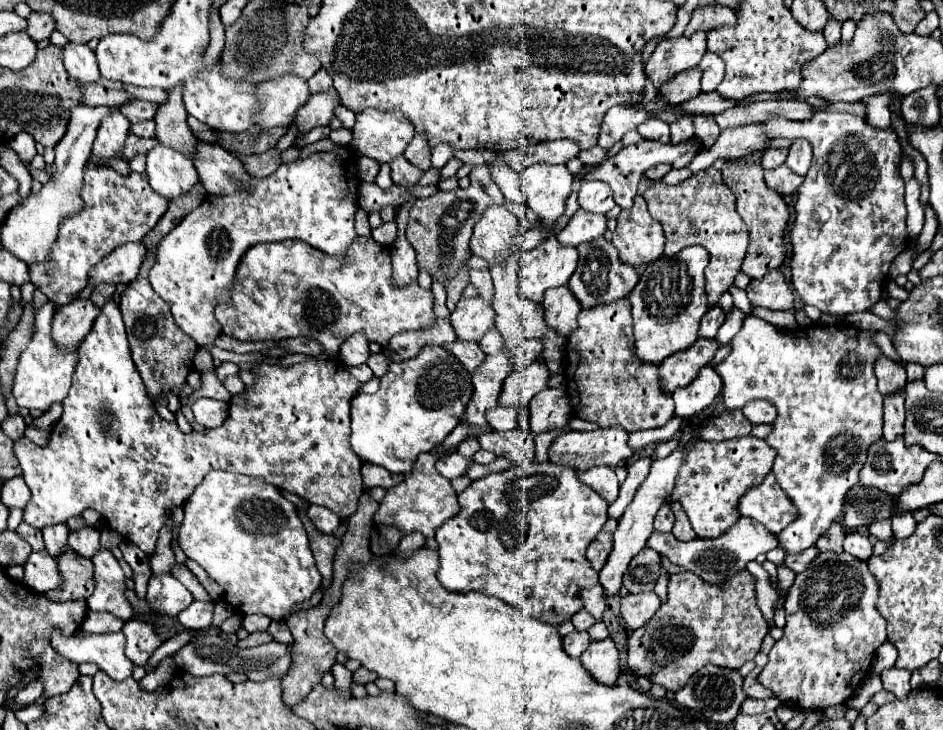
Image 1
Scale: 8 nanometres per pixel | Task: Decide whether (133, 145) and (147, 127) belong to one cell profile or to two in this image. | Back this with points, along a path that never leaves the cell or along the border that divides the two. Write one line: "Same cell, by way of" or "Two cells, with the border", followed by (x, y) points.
Two cells, with the border (129, 132), (132, 132), (132, 134), (135, 134), (140, 138), (155, 138)

